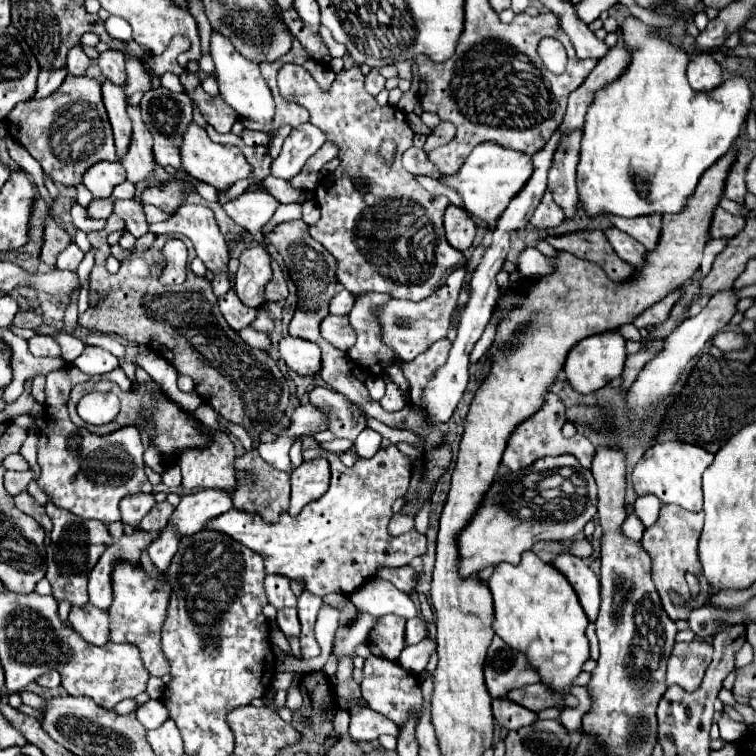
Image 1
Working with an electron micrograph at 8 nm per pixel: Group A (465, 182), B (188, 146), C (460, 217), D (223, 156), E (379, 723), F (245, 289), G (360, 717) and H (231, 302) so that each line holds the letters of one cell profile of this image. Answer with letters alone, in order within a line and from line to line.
A
B D
C
E G
F
H

